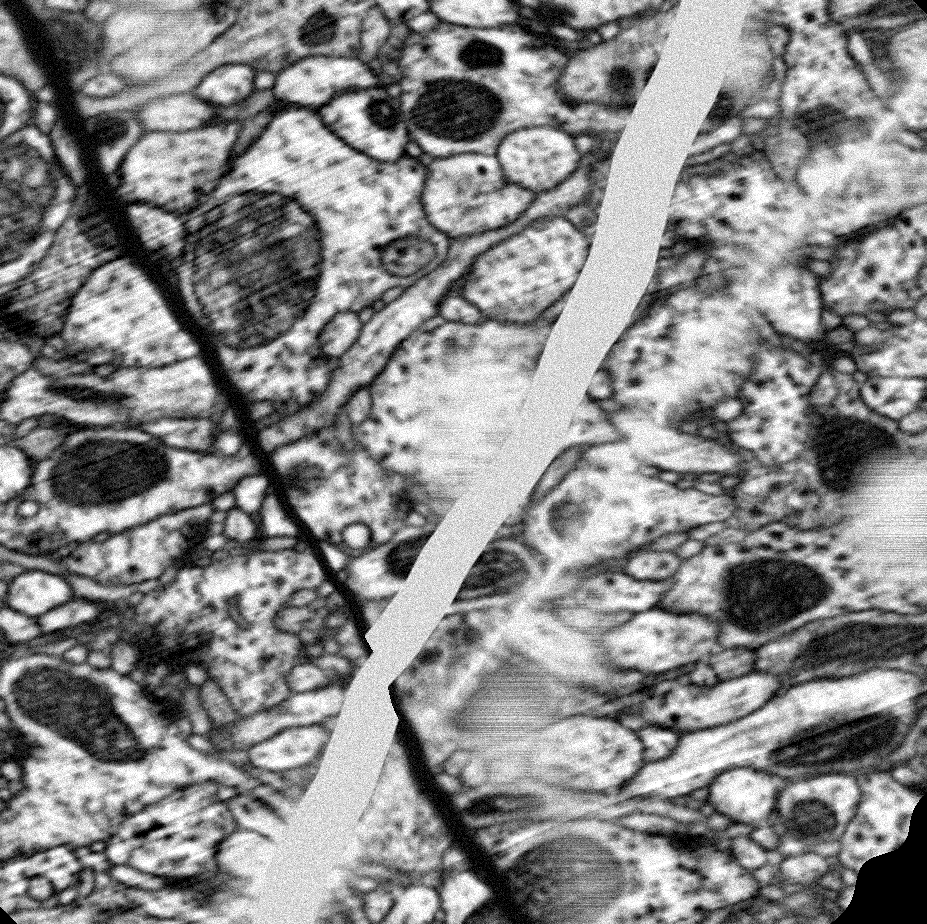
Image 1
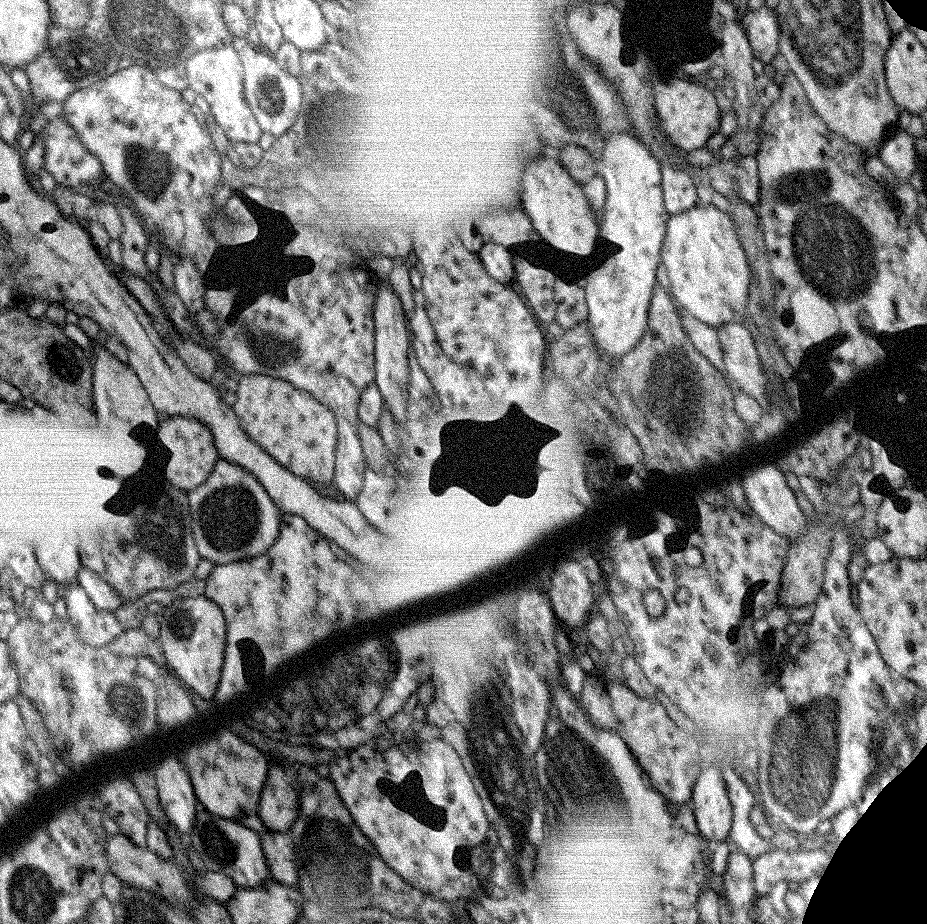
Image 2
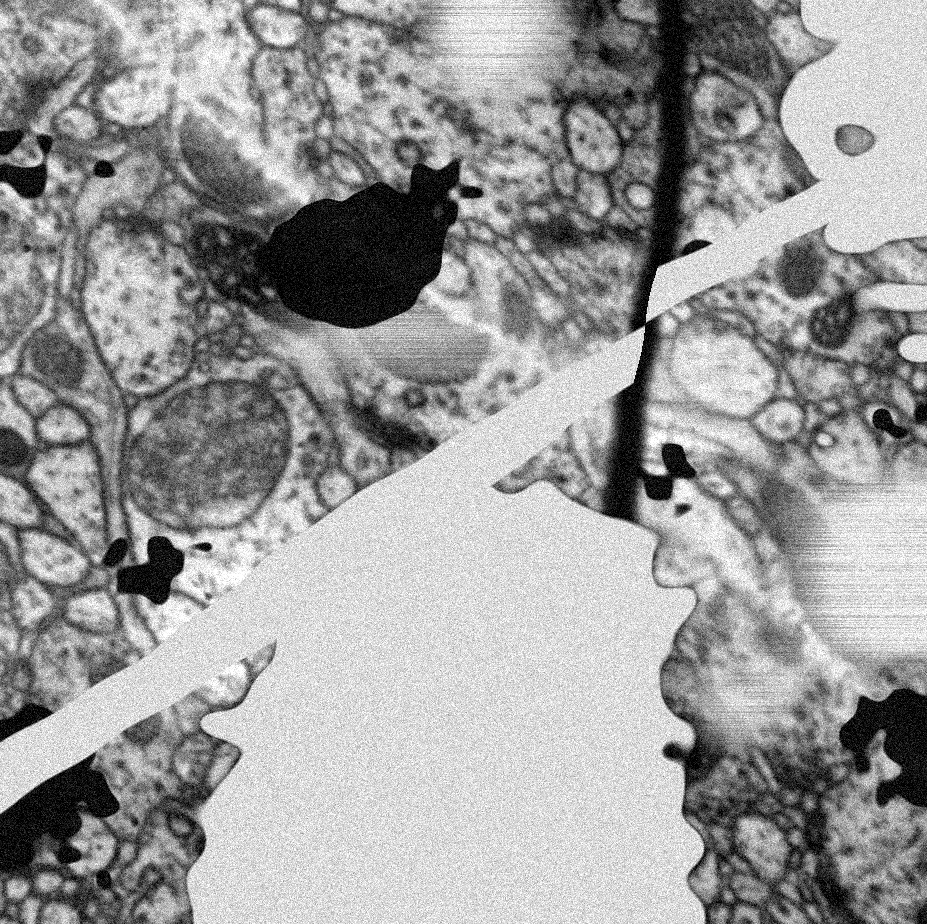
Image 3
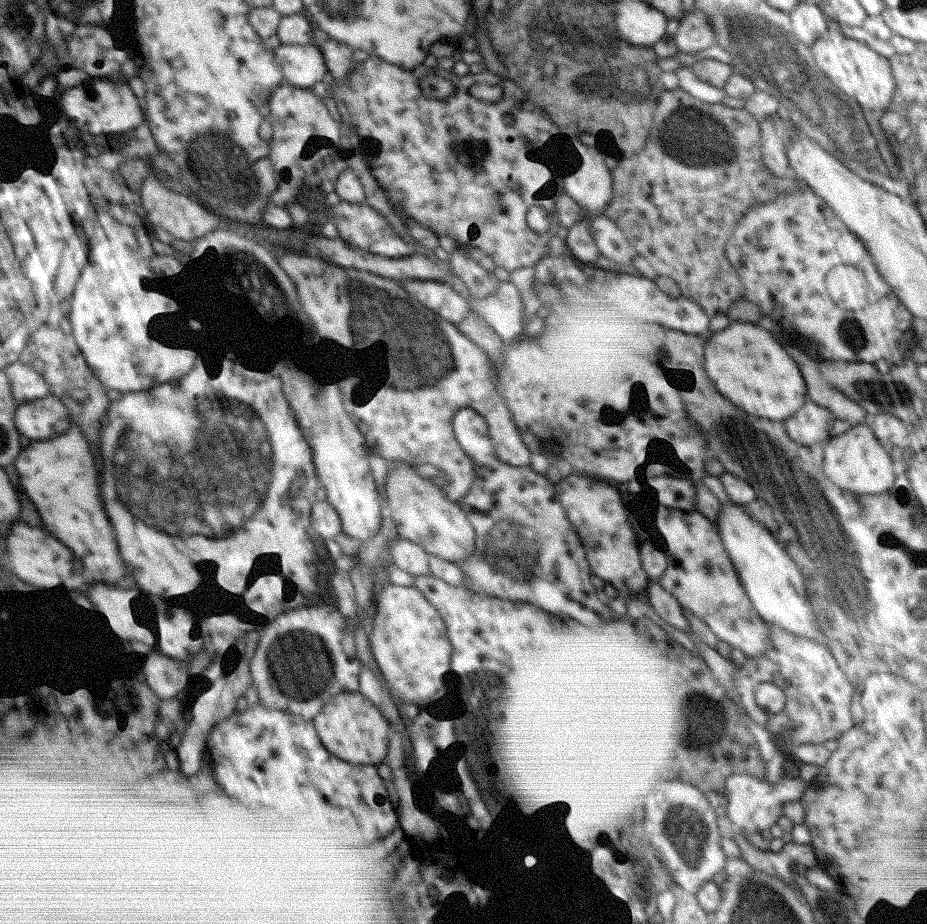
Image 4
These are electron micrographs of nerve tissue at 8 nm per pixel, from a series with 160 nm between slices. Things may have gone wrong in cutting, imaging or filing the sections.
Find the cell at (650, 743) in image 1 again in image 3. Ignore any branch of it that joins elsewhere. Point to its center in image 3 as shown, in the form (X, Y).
(781, 420)

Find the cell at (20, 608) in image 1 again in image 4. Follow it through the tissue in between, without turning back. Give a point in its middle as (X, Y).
(303, 66)

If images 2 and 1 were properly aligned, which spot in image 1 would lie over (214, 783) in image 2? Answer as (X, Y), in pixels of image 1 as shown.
(154, 150)

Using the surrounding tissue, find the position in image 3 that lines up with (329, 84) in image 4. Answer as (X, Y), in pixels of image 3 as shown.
(310, 44)

